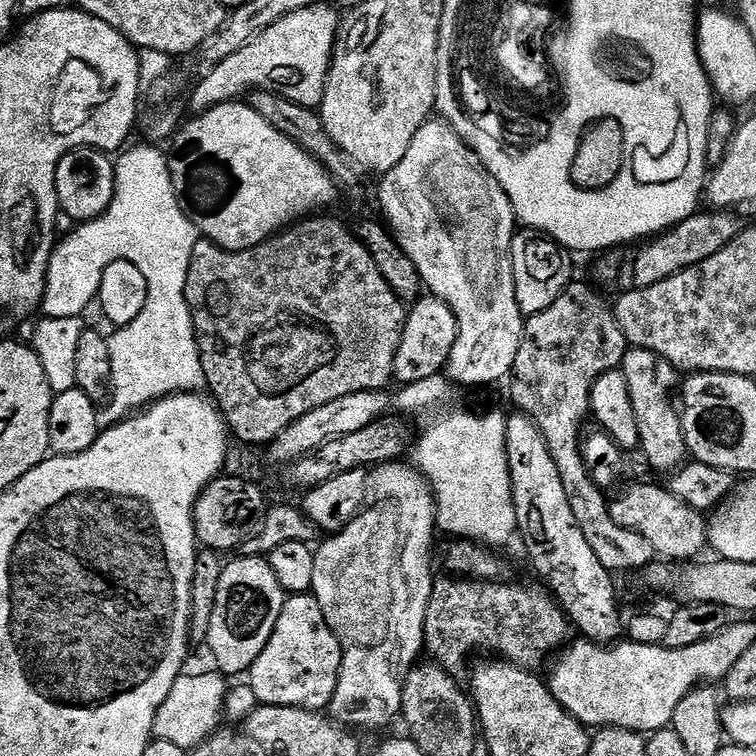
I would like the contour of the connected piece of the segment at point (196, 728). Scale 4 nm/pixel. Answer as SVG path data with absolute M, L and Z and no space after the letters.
M216 670L200 674L181 673L167 695L166 701L159 707L152 727L153 735L160 740L173 742L185 752L194 750L217 731L221 725L220 716L230 694L227 677Z

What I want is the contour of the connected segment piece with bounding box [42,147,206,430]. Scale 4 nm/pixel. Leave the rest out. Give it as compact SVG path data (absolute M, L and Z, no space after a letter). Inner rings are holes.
M131 148L121 151L120 160L115 161L116 189L108 209L98 218L83 221L53 247L42 301L44 316L83 317L88 303L97 299L100 279L110 262L134 262L146 278L146 306L134 322L108 339L112 391L107 403L96 411L102 430L157 400L182 392L197 393L206 386L192 312L184 297L194 246L202 237L174 194L168 156L156 148Z

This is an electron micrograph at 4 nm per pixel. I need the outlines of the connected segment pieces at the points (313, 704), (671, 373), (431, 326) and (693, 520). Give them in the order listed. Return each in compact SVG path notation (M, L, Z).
M292 594L285 599L282 614L278 614L278 622L274 626L274 634L270 634L266 650L258 654L248 669L246 680L252 685L257 705L324 710L334 698L343 657L338 638L334 630L330 630L316 597Z
M629 347L624 355L622 371L626 386L630 386L630 403L634 406L634 418L638 418L640 435L639 451L644 452L644 460L656 472L671 474L689 459L688 443L684 437L684 427L680 421L677 405L672 405L668 395L676 384L677 368L666 358L645 348Z
M434 294L421 295L411 305L408 320L396 355L395 379L401 385L418 382L420 379L441 375L447 369L450 350L456 341L456 315Z
M632 484L617 500L613 499L610 504L614 522L631 532L642 534L650 546L654 546L657 557L668 562L692 562L696 556L708 544L708 520L705 513L691 508L686 502L682 502L667 487L659 488L656 484Z

